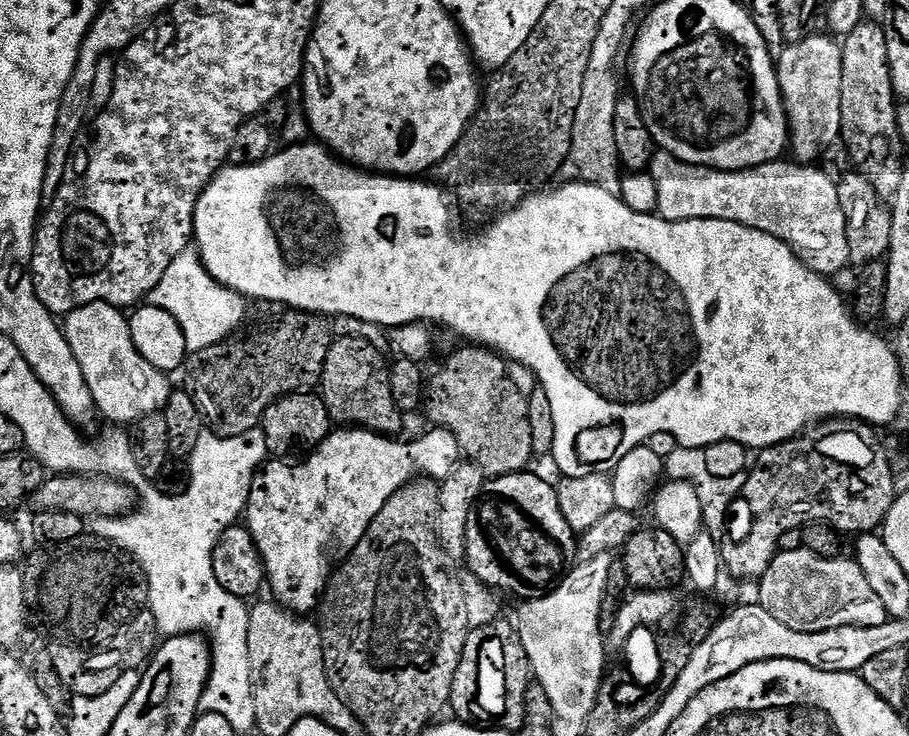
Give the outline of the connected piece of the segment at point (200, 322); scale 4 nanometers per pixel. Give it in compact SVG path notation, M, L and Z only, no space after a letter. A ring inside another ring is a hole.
M192 246L170 264L161 282L148 297L148 302L151 307L164 309L168 314L174 315L175 320L183 328L191 353L200 352L229 339L241 324L248 304L247 299L239 292L217 283L205 270L199 251Z

